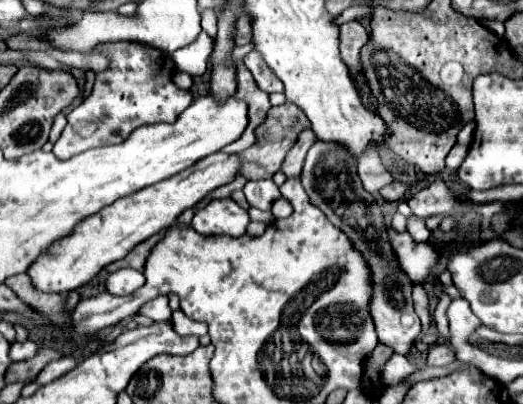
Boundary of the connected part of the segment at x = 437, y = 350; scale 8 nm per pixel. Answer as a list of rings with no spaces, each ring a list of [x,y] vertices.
[[[435,345],[429,349],[429,357],[427,363],[429,365],[449,365],[455,359],[455,351],[449,345]]]

